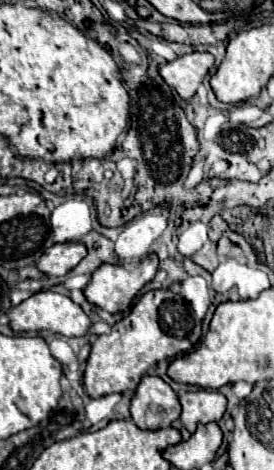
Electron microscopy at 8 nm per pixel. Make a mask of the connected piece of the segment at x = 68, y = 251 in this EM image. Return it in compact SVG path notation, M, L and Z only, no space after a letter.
M81 242L53 244L47 252L43 252L37 266L47 276L65 276L83 260L83 256L87 256L87 248Z

